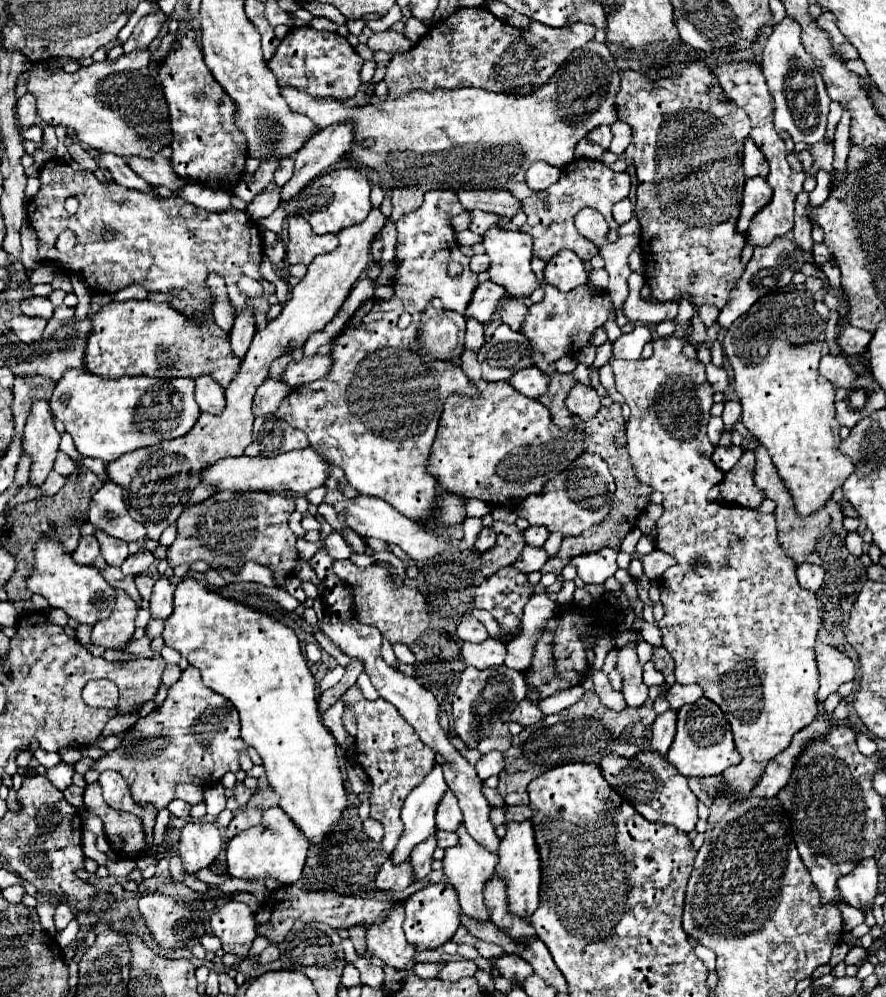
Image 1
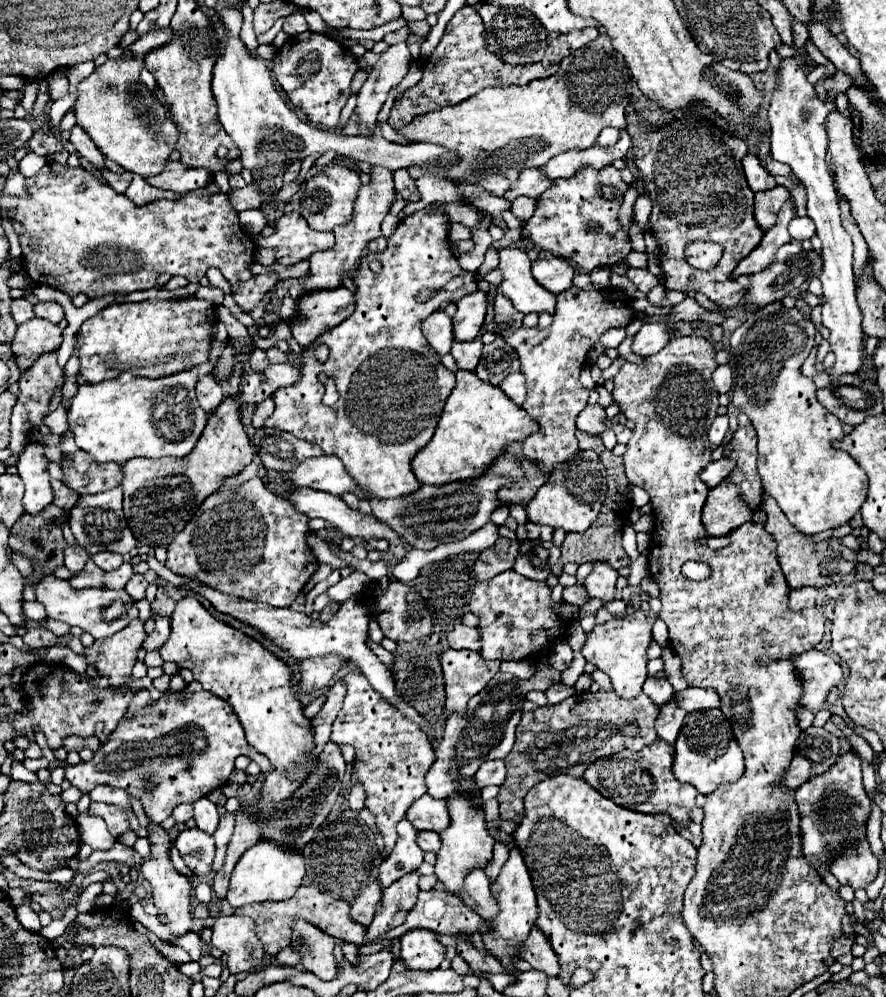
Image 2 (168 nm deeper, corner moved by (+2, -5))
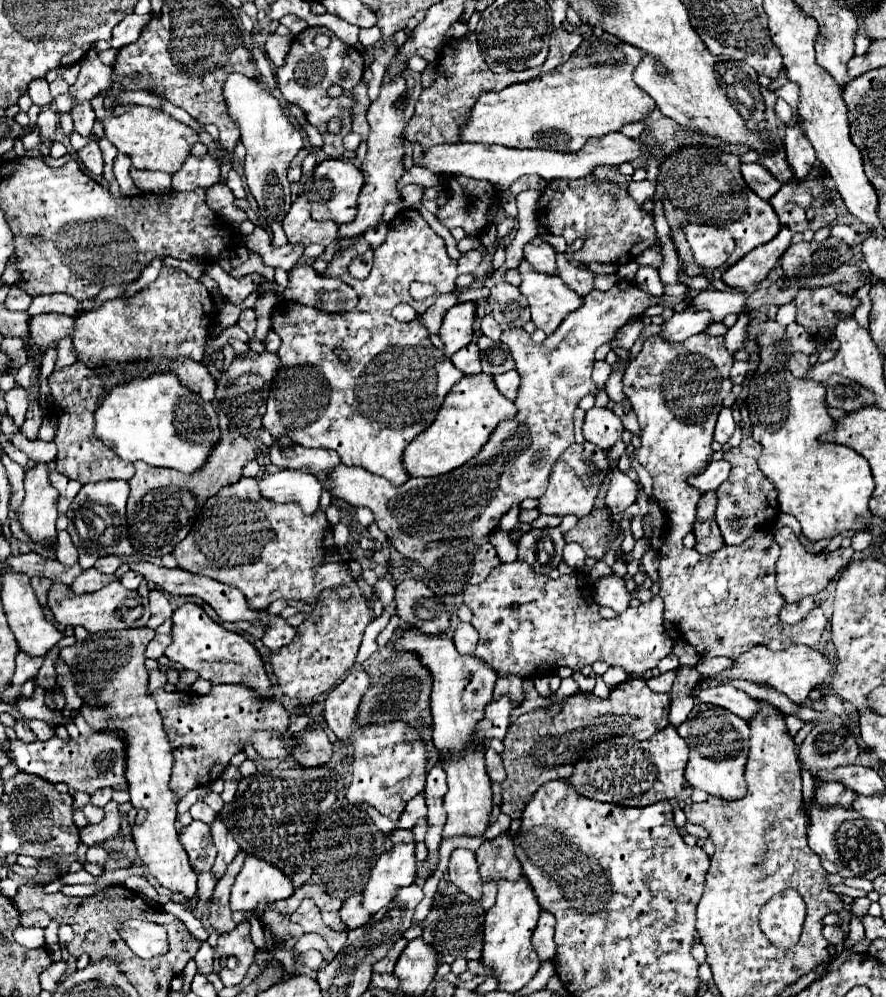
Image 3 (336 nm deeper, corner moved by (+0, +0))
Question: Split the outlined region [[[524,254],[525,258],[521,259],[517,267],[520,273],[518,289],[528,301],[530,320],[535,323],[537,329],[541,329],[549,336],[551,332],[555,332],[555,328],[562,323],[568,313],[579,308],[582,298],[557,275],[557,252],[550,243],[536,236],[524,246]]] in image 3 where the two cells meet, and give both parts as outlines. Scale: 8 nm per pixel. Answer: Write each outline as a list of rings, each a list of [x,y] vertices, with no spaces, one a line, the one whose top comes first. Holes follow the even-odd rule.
[[[539,236],[531,239],[524,246],[525,259],[529,261],[533,269],[539,274],[557,274],[557,252],[550,243],[542,241]]]
[[[525,258],[521,259],[517,271],[520,273],[518,289],[528,301],[530,320],[535,323],[537,329],[544,331],[547,336],[551,332],[555,332],[555,328],[562,323],[568,313],[575,311],[582,304],[582,298],[579,294],[567,286],[559,275],[539,274]]]

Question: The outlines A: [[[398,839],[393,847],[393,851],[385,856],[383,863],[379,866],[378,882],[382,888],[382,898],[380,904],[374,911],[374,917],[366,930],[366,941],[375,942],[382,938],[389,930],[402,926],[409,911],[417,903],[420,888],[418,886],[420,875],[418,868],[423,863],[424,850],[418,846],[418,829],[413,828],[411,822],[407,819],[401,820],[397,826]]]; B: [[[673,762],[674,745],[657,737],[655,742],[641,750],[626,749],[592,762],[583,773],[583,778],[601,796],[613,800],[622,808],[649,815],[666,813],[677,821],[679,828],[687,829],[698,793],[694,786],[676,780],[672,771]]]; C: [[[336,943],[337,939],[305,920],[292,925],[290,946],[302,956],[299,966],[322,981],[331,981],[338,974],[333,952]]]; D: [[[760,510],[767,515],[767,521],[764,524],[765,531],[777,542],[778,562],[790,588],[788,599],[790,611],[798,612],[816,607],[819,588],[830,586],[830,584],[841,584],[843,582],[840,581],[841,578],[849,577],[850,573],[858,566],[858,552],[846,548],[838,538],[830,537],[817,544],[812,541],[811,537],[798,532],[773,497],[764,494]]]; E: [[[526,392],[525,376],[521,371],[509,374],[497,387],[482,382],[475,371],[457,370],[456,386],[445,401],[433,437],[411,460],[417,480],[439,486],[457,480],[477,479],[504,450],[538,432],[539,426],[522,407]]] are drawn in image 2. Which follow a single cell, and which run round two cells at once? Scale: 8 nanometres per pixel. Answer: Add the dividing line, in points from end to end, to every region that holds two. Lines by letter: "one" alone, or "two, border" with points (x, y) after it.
A: two, border (416, 871), (409, 871), (382, 889)
B: one
C: one
D: two, border (818, 588), (806, 585), (790, 589)
E: two, border (499, 387), (512, 401), (521, 406)

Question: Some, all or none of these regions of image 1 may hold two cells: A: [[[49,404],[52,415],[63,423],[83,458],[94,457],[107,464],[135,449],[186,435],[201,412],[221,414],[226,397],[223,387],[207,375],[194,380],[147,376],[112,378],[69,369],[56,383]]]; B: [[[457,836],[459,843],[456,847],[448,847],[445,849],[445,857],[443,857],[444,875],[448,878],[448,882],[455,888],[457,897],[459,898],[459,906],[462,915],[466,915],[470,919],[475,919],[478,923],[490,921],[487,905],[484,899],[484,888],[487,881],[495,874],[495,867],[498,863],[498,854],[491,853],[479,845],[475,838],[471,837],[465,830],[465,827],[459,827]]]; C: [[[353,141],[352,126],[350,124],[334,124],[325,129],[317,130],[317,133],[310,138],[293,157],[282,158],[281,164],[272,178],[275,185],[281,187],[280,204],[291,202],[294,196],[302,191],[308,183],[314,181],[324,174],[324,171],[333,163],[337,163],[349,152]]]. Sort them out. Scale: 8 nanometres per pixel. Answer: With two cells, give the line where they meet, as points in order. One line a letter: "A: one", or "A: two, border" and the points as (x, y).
A: two, border (194, 380), (193, 398), (201, 411)
B: one
C: two, border (293, 157), (292, 175), (282, 187)

